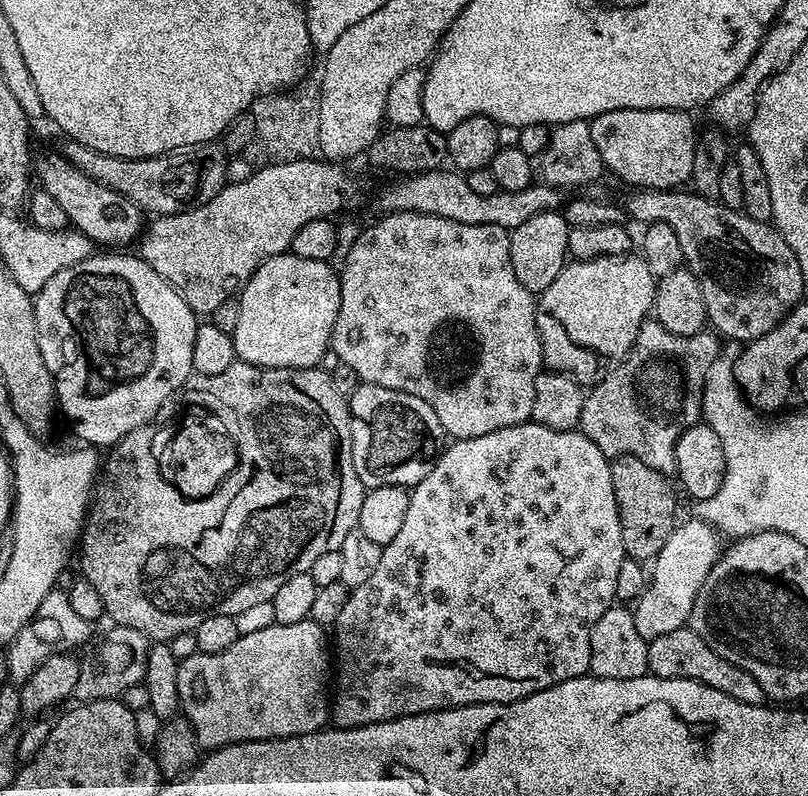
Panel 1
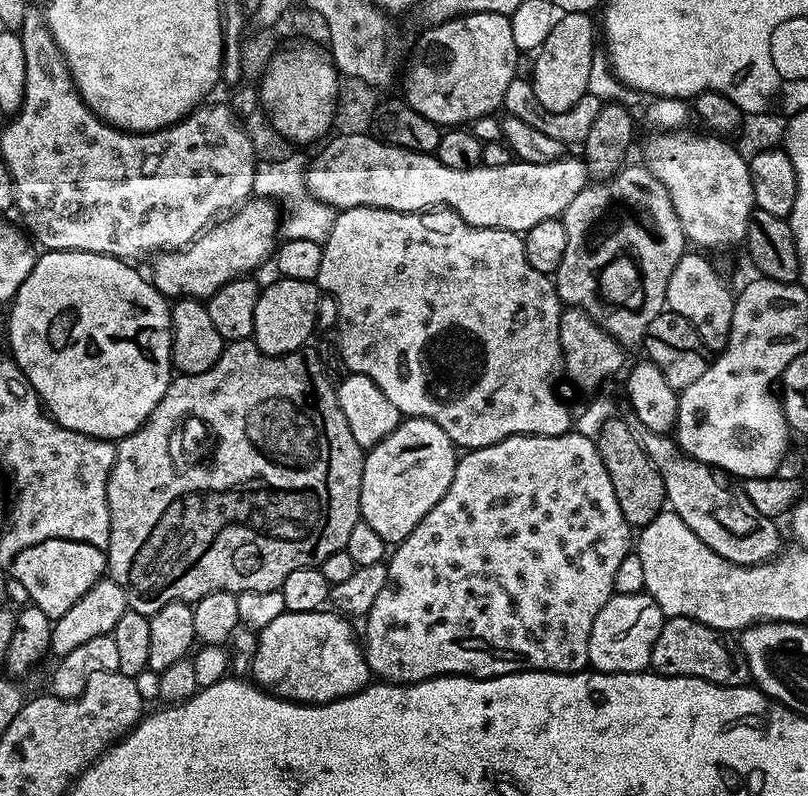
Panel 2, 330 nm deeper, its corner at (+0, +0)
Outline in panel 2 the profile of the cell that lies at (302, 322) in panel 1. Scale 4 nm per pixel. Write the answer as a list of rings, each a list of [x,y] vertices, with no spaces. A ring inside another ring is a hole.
[[[276,278],[273,284],[264,284],[260,289],[258,306],[254,306],[254,330],[251,339],[271,356],[299,352],[312,336],[316,319],[320,316],[322,293],[313,281],[294,278]]]

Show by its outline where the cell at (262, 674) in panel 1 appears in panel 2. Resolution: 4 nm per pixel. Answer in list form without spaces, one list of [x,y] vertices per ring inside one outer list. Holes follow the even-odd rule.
[[[335,610],[318,612],[283,612],[270,622],[270,626],[259,629],[256,637],[256,652],[250,657],[251,679],[265,692],[292,700],[296,704],[329,704],[352,696],[367,688],[370,683],[368,663],[364,657],[358,632],[351,628],[349,621]]]

